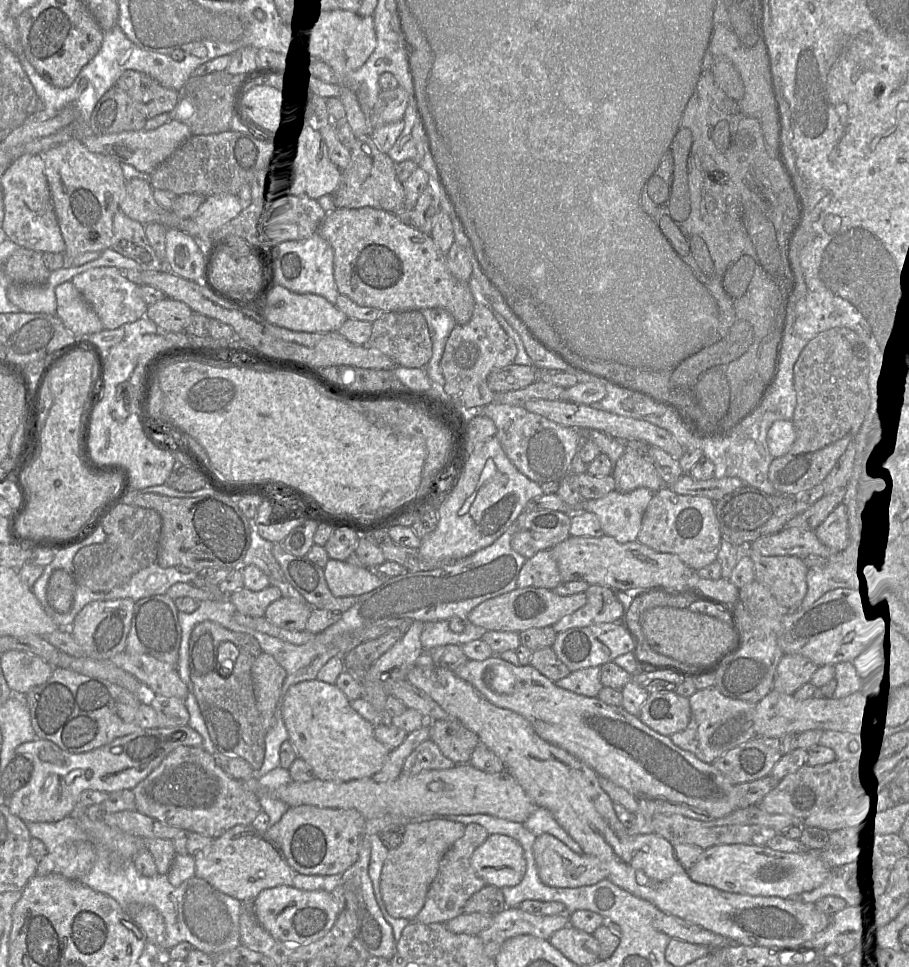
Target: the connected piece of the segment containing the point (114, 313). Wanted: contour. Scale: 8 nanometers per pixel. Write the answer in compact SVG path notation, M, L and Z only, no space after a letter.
M96 267L75 275L71 282L101 320L104 329L115 329L146 315L147 303L139 295L139 283L132 274L116 267Z

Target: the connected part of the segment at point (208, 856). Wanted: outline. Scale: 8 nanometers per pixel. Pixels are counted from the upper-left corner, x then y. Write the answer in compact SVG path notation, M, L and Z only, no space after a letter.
M236 825L193 855L195 876L220 892L239 900L252 902L265 889L292 886L296 872L288 865L279 848L266 834L252 825Z

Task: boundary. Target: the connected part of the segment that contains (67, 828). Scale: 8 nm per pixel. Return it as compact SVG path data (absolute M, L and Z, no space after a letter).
M71 815L56 822L29 822L26 825L31 836L41 840L48 852L53 852L56 847L66 842L88 840L76 819Z

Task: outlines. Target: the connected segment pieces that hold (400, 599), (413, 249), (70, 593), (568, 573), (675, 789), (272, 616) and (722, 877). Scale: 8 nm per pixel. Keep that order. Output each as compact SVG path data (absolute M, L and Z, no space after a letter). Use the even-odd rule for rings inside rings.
M516 521L491 545L475 553L430 571L408 571L404 575L383 577L384 583L375 590L359 596L359 600L349 610L341 614L341 618L323 632L316 634L315 639L304 644L294 645L278 638L253 630L238 623L234 618L235 606L228 599L203 600L192 613L178 612L181 627L181 643L179 647L177 671L181 680L188 687L188 695L184 705L189 712L188 726L197 731L202 737L201 748L213 755L216 750L210 740L199 706L193 693L193 685L189 676L188 651L192 630L203 621L212 621L224 628L240 633L247 633L257 639L263 652L270 654L285 669L287 676L284 680L276 708L275 725L266 733L265 755L261 768L254 771L254 778L259 779L269 771L280 766L280 746L288 740L288 732L282 717L284 698L290 686L302 681L315 680L320 669L333 657L344 656L360 645L357 631L385 624L396 619L412 619L425 623L420 640L424 652L434 647L448 644L462 645L482 637L480 627L468 619L468 614L485 600L507 593L517 588L519 572L526 558L513 550L511 540L516 531ZM452 617L464 621L465 628L461 633L453 632L448 624Z
M372 207L336 208L327 213L318 233L334 250L339 293L359 306L383 312L444 308L456 324L470 321L477 303L469 284L451 274L446 255L437 249L430 234L404 224L393 213Z
M63 569L55 570L47 586L47 600L59 613L67 613L71 610L76 582L72 574Z
M606 534L600 537L569 536L549 550L562 581L583 580L616 592L638 593L657 585L680 590L689 586L689 577L694 571L675 554L657 552L637 540L620 543Z
M498 655L482 661L468 660L453 671L495 706L512 710L526 718L540 738L566 750L592 768L599 777L607 778L631 793L639 803L635 820L627 828L631 835L653 833L652 819L656 814L680 814L696 820L711 821L740 808L737 786L713 764L705 763L693 753L679 748L669 736L655 732L622 706L609 705L597 697L583 696L560 688L533 666L515 666Z
M282 597L267 607L264 617L275 626L290 631L304 631L311 608L307 602Z
M739 843L717 845L704 850L698 862L687 870L687 874L696 883L725 892L789 898L819 886L831 868L815 851L791 853L773 850L767 845Z

